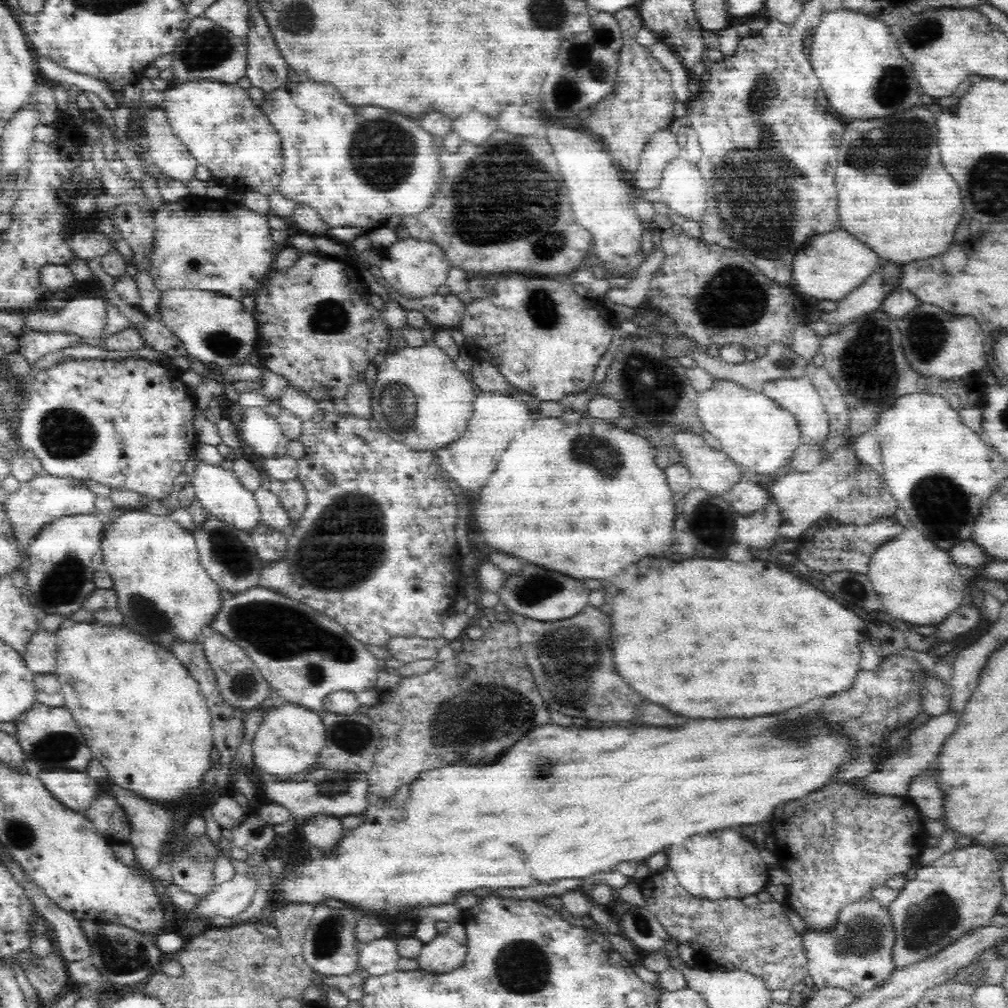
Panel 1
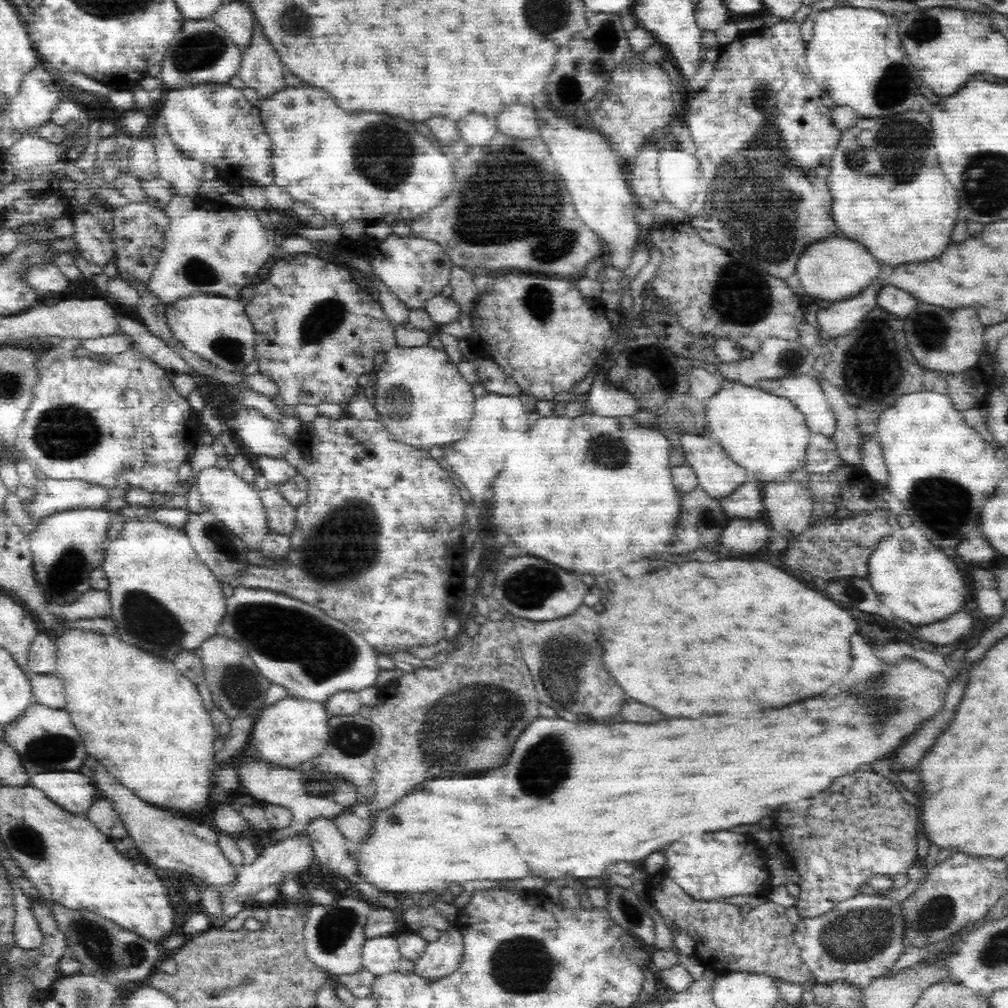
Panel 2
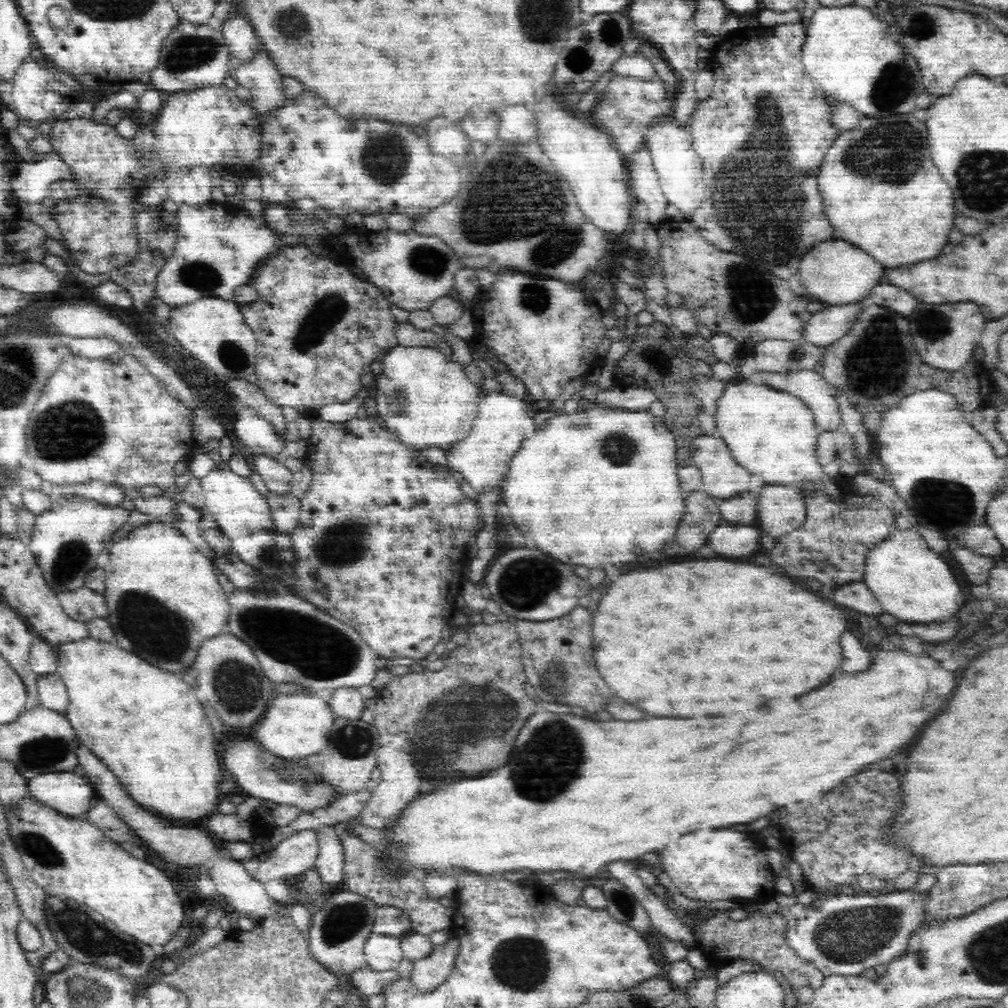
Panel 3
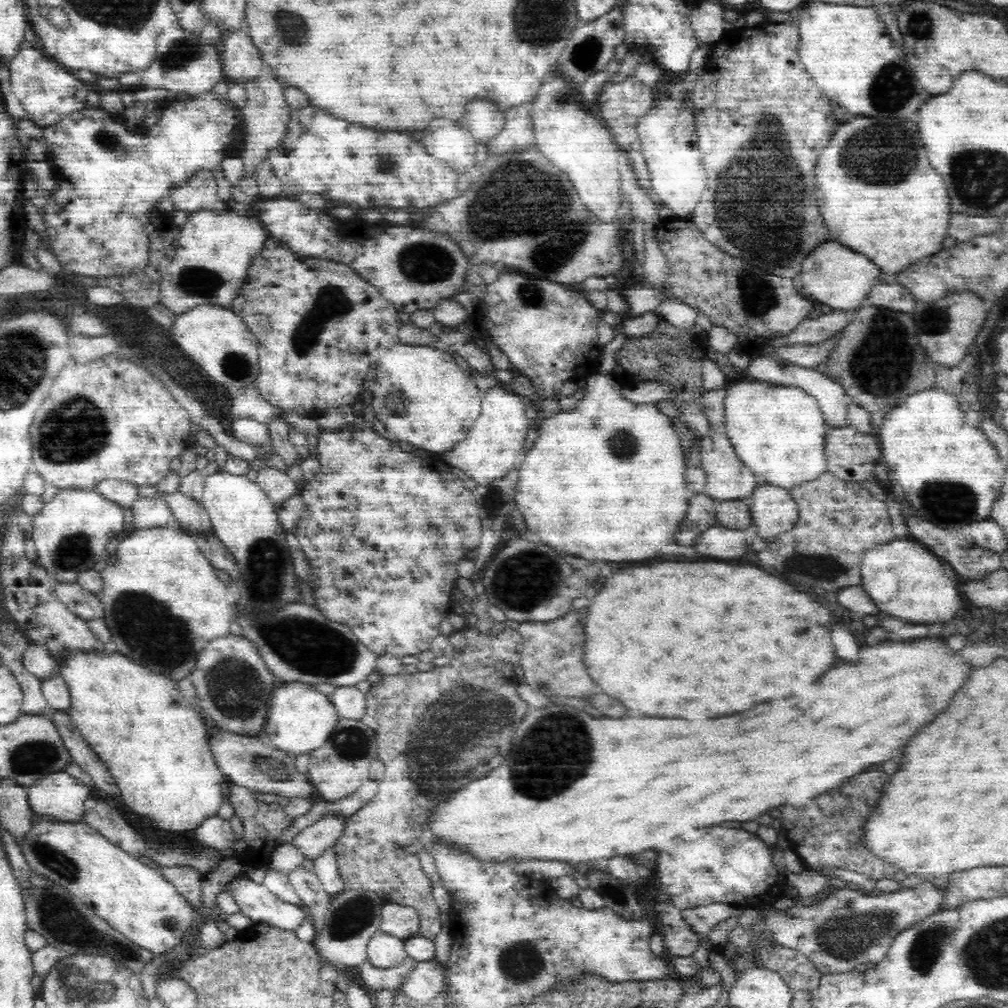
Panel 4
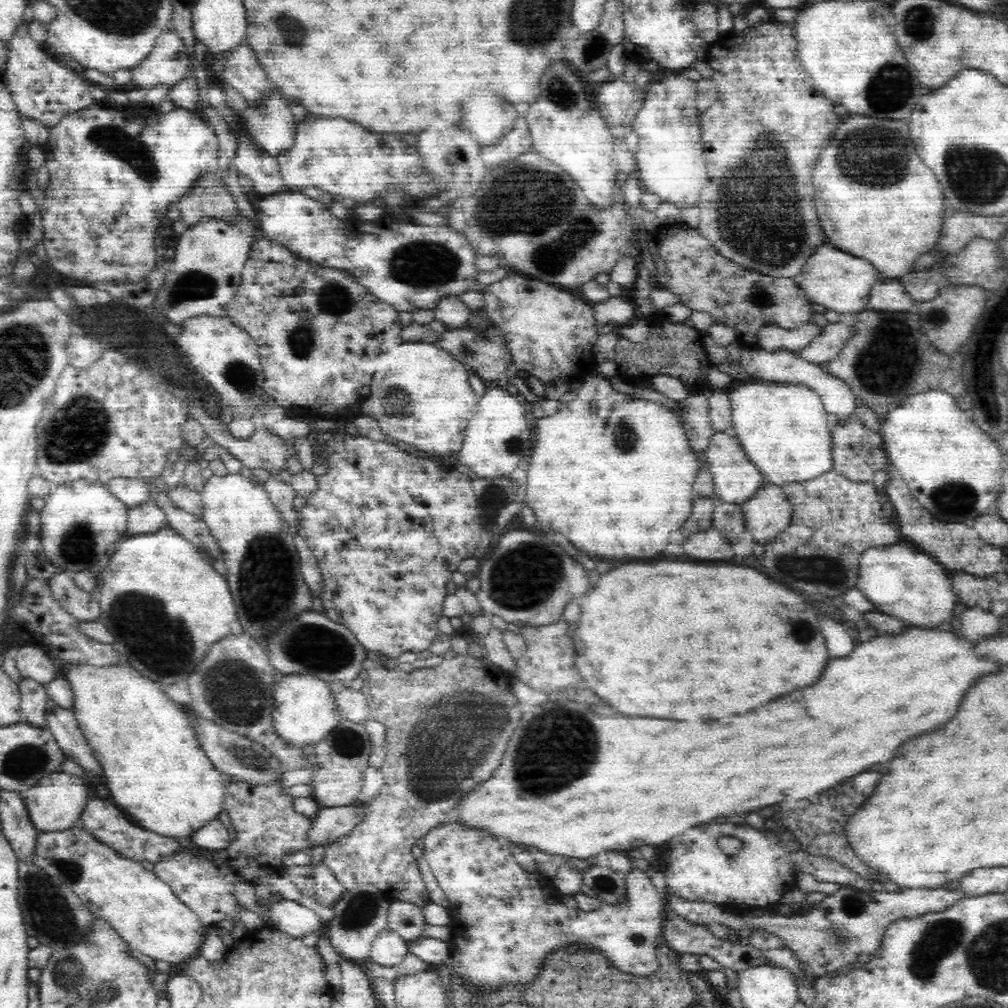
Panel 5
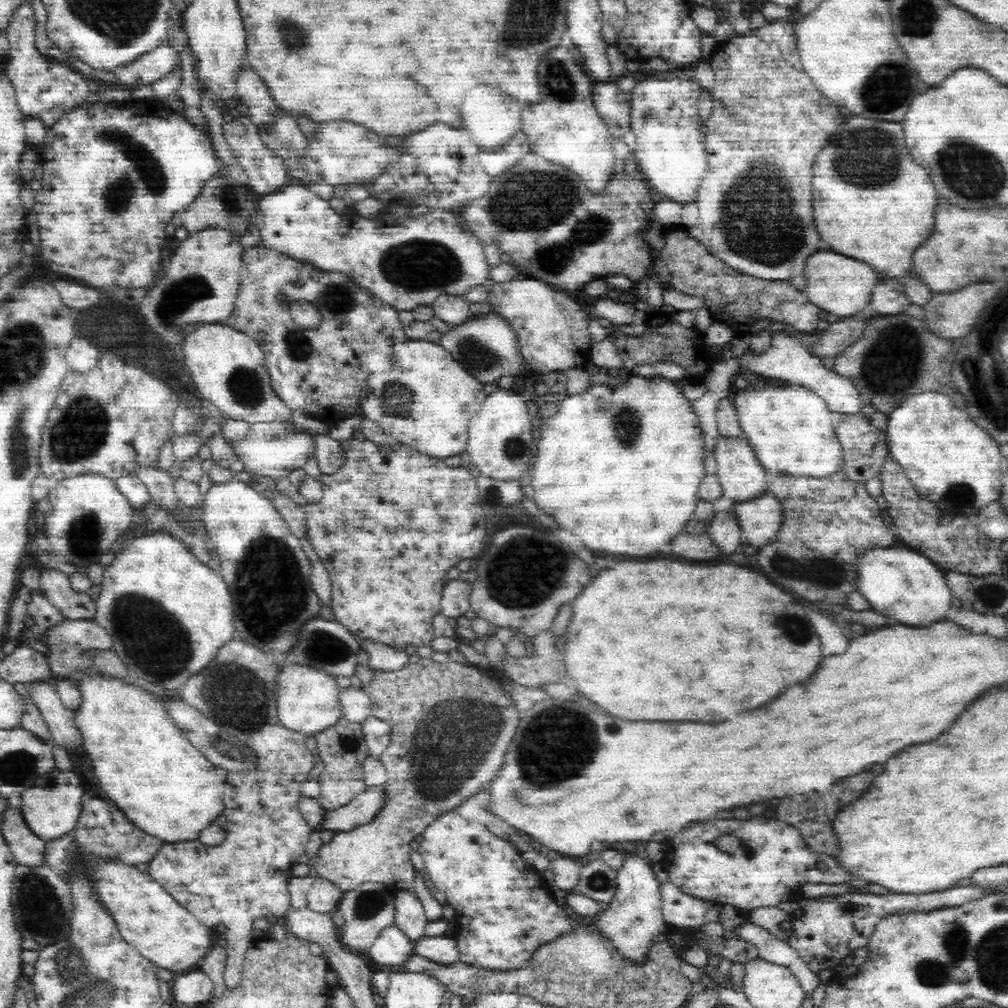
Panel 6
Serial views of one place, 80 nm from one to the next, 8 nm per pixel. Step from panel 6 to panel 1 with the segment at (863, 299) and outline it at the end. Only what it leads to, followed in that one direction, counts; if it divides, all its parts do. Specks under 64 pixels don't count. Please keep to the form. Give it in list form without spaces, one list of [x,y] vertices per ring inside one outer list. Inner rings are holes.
[[[840,226],[806,234],[802,246],[792,254],[790,264],[791,286],[802,295],[814,296],[818,300],[842,300],[848,292],[863,283],[880,256],[870,246],[854,238],[849,230]]]

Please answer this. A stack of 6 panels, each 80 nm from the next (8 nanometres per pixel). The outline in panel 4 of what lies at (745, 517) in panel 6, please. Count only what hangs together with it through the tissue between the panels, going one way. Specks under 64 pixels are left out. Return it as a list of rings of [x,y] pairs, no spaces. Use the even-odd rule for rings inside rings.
[[[758,483],[748,501],[757,534],[771,539],[788,532],[800,520],[800,507],[790,488]]]

